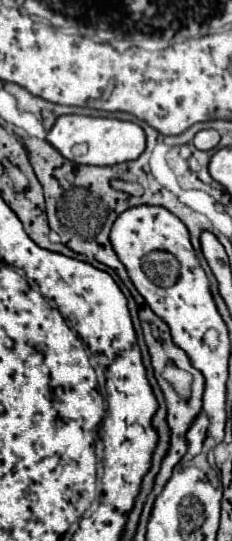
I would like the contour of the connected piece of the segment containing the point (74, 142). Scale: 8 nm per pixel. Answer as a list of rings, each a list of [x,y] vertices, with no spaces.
[[[61,115],[53,129],[47,133],[47,141],[69,161],[83,165],[115,165],[133,161],[145,151],[147,143],[145,131],[137,123],[87,115]]]

